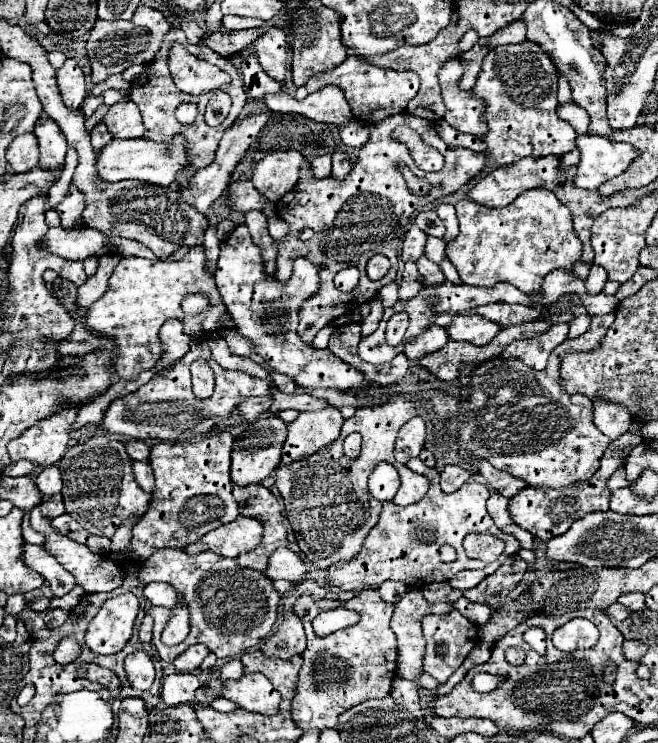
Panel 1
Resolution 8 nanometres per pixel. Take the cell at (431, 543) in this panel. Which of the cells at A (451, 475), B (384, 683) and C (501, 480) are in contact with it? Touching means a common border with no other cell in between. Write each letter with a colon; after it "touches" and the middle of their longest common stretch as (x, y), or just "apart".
A: touches (450, 492)
B: touches (369, 588)
C: touches (485, 485)

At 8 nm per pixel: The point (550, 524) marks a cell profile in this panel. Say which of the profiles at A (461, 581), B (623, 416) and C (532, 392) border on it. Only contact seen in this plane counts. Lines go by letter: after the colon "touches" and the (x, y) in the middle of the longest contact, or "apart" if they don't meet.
A: apart
B: touches (623, 433)
C: touches (575, 483)

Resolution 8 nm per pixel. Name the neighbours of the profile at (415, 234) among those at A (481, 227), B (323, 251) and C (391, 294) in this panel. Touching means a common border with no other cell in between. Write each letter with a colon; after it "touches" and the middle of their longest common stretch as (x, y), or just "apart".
A: apart
B: touches (403, 239)
C: apart

